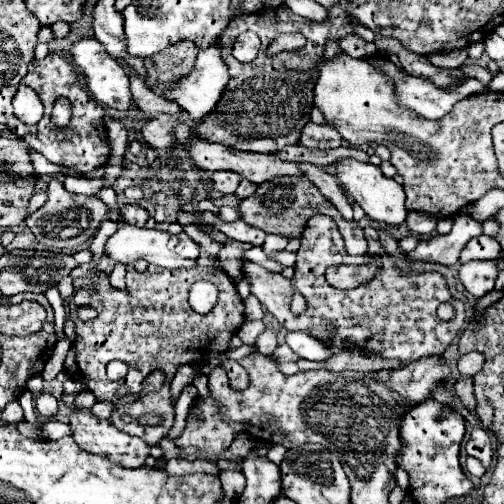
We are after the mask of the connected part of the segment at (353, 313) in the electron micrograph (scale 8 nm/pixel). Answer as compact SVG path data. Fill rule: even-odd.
M316 214L306 222L302 246L298 250L296 274L292 280L280 278L278 274L272 274L270 270L242 256L242 272L250 284L250 294L254 294L288 332L304 330L322 342L332 346L338 344L340 350L346 348L346 352L376 354L380 358L394 358L402 362L416 362L422 356L444 354L454 336L458 336L458 332L464 328L464 304L450 296L446 280L440 274L406 276L394 268L394 262L384 254L374 228L366 228L364 236L370 244L374 244L370 252L380 254L384 262L382 270L364 286L354 290L336 290L328 286L324 272L330 266L344 264L344 240L334 220ZM294 286L306 298L306 310L302 314L294 314L290 310ZM442 302L454 306L456 316L450 322L444 322L436 316L436 308Z

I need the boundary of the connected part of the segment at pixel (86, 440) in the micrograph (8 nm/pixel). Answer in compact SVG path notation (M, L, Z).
M74 408L70 412L70 426L72 426L74 438L82 450L86 450L90 454L104 456L112 463L120 464L124 468L140 468L144 464L144 460L150 456L150 446L144 440L130 436L126 432L120 432L112 424L112 420L96 418L90 408Z

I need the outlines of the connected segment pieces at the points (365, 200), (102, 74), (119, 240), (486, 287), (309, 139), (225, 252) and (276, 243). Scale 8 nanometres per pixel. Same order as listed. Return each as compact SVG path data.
M350 158L350 160L342 160L336 166L336 170L338 170L338 180L344 186L346 194L354 202L358 202L362 206L362 210L366 212L368 220L372 220L372 222L384 222L388 226L400 226L406 220L408 210L404 206L404 200L406 200L404 188L398 182L394 182L392 178L386 178L380 168Z
M96 38L76 42L72 46L72 58L88 78L88 90L98 102L116 110L128 110L132 106L130 80L124 68L108 56Z
M122 224L118 228L118 232L114 236L110 236L110 240L106 242L106 252L112 260L122 262L122 264L130 264L136 260L146 260L150 264L162 266L162 268L194 268L196 260L200 256L198 246L184 234L168 234L168 232L160 232L160 230L148 230L148 228L136 228L130 224Z
M484 260L484 262L468 262L462 264L458 270L458 280L474 298L482 298L490 290L494 290L494 282L498 276L498 262Z
M308 122L308 126L304 126L304 132L300 136L300 144L306 148L330 150L330 148L338 148L342 144L342 136L328 124L318 126L314 122Z
M231 241L224 245L217 258L220 261L231 258L238 258L243 254L245 250L250 249L252 247L252 244Z
M270 234L270 236L266 236L266 242L262 244L262 250L264 250L264 254L268 254L268 256L272 256L272 254L276 254L276 252L280 252L280 250L284 250L286 248L286 238L280 238L280 236L274 236L274 234Z

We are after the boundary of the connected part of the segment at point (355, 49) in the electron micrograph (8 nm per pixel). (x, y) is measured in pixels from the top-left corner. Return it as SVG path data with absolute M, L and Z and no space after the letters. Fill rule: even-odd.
M346 36L344 40L340 40L340 48L352 58L372 58L376 54L376 46L368 44L360 36Z

